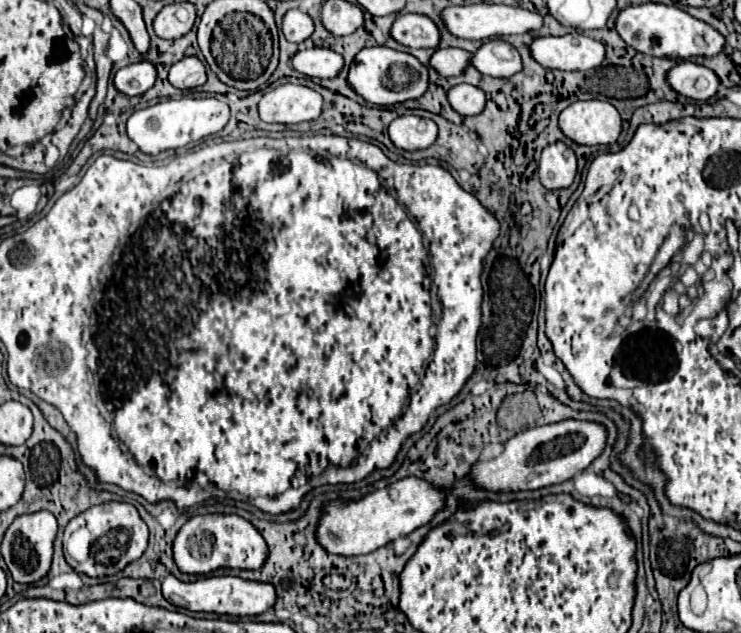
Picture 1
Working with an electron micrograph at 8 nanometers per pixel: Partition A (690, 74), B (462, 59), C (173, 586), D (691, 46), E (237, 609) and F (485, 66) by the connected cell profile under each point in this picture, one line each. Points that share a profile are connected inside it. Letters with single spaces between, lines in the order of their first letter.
A
B
C E
D
F

